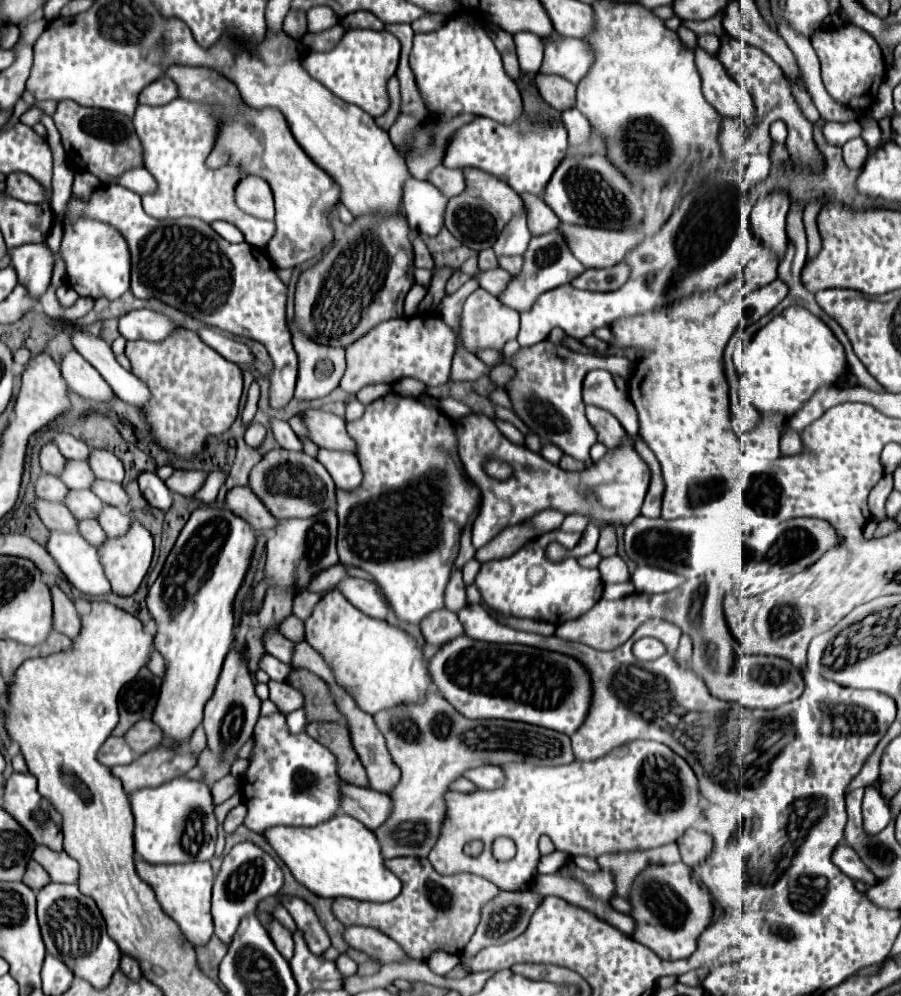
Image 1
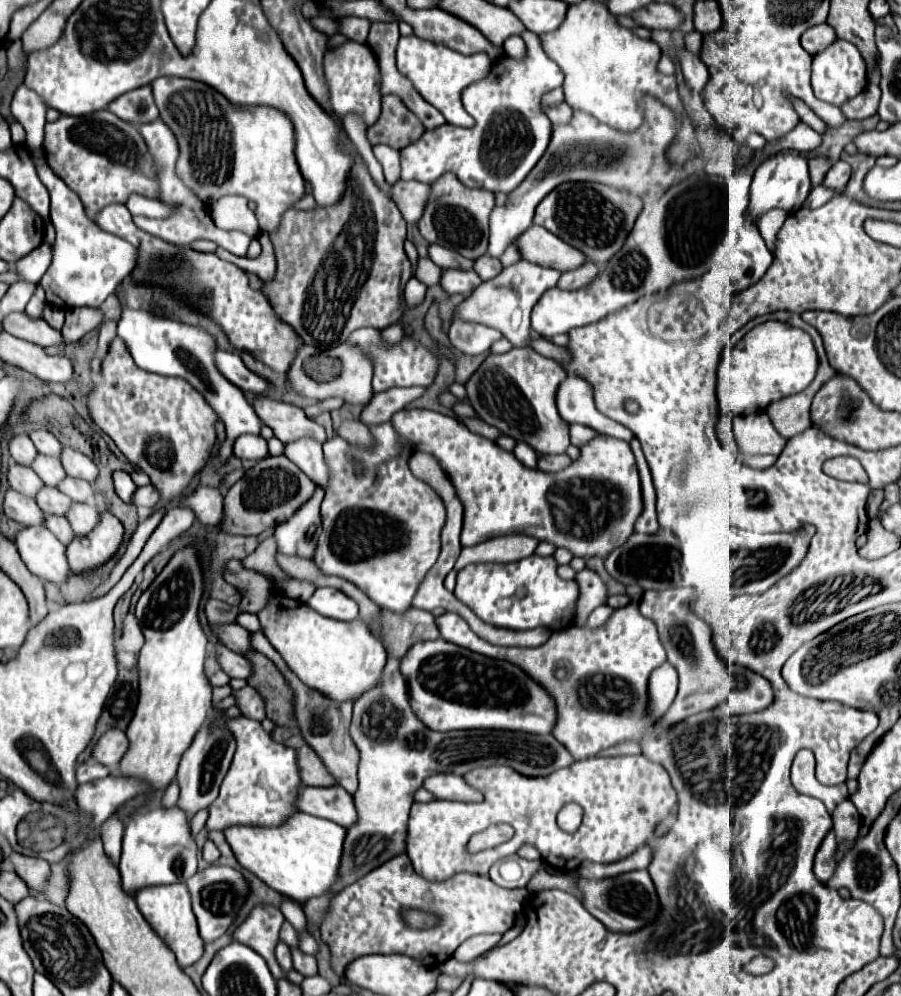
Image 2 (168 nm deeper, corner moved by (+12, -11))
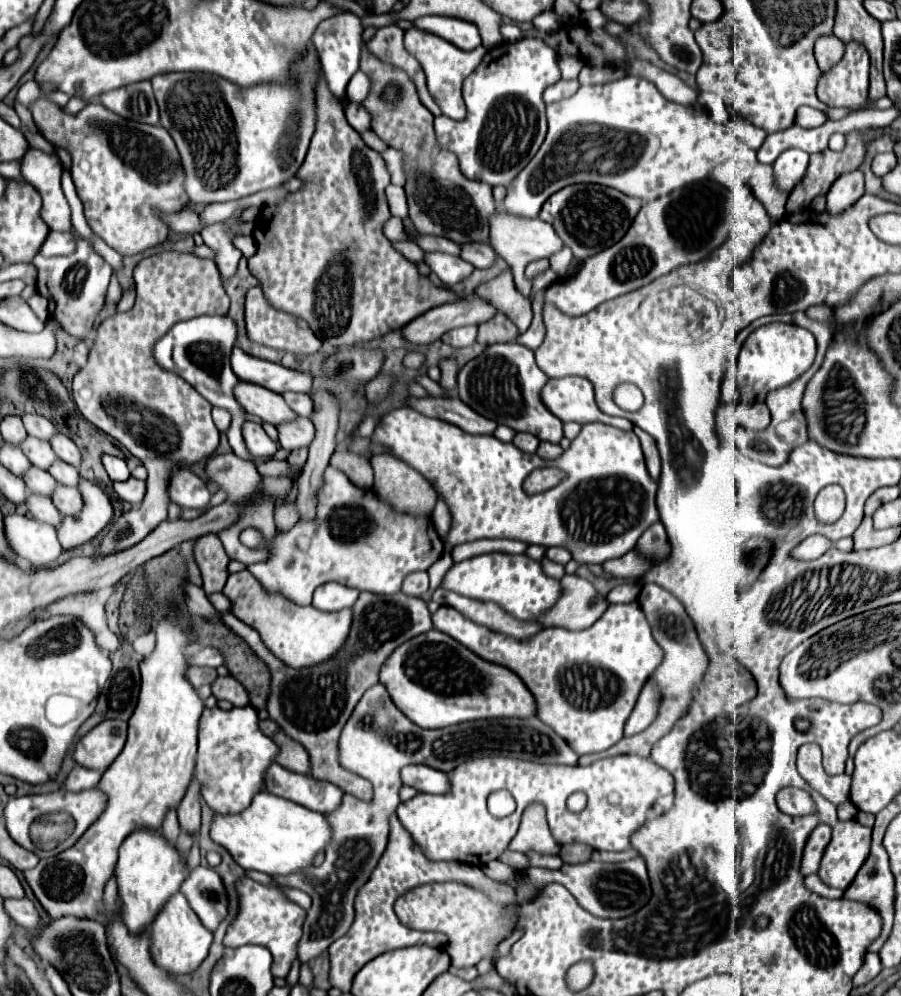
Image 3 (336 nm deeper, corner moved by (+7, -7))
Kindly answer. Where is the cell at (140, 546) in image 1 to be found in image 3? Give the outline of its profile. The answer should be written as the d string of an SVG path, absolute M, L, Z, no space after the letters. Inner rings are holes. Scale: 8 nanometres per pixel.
M82 479L80 493L84 499L84 507L80 509L80 515L62 517L62 523L56 529L58 541L64 549L72 549L76 545L94 539L112 519L110 499L98 485Z

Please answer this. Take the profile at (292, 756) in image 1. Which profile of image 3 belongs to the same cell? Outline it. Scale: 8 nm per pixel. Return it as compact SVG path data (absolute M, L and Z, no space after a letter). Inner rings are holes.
M218 707L204 709L198 723L198 763L196 763L196 779L202 785L202 797L210 805L214 813L240 813L252 801L252 797L264 789L264 773L268 765L274 761L278 747L270 737L266 737L258 729L258 715L254 707L232 707L230 711L222 711Z

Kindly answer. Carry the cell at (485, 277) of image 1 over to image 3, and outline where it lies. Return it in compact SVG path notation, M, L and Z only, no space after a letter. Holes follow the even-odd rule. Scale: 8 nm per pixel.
M424 253L424 263L434 271L444 285L454 285L458 281L464 281L472 273L472 265L462 261L456 255L444 255L444 253Z

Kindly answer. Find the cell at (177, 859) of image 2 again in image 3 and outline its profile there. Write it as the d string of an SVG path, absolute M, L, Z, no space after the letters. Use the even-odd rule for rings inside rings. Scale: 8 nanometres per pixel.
M136 829L128 835L120 847L120 859L114 869L116 885L118 885L118 901L120 901L120 917L122 923L134 935L148 931L152 919L160 913L160 907L168 903L168 899L178 893L182 881L188 875L188 867L180 853L170 845L158 831Z

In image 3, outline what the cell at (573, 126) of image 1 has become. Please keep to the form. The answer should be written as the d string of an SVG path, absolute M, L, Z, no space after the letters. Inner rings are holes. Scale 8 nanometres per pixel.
M560 79L556 81L552 87L548 87L544 91L544 103L554 103L554 101L560 101L560 99L566 99L566 97L572 97L576 91L578 91L580 83L578 79Z

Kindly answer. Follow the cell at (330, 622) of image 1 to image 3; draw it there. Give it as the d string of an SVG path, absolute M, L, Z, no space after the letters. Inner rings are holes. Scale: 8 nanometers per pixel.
M248 569L230 575L222 593L232 603L232 615L256 629L260 633L260 639L264 639L264 645L288 667L310 667L330 659L342 647L350 631L350 609L324 613L312 605L300 607L282 595L268 595Z

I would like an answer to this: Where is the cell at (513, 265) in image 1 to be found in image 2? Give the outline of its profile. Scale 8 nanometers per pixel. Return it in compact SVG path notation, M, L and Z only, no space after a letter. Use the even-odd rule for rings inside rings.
M483 255L483 257L479 257L479 259L475 261L475 273L479 273L483 281L493 279L501 269L503 269L501 261L499 261L499 259L493 259L493 257L489 257L489 255Z

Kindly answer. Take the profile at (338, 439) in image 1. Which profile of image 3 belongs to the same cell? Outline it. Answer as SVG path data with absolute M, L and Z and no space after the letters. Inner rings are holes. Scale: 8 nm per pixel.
M238 381L234 387L234 395L246 413L252 413L272 425L278 425L282 421L290 421L296 417L296 413L284 403L282 395L268 391L256 383Z

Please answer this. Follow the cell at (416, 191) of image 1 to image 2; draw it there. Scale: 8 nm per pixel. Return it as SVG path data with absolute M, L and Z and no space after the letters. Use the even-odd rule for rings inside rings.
M347 115L347 117L343 119L343 129L345 129L347 137L351 139L351 143L353 143L355 151L363 157L365 165L369 167L369 173L371 173L373 181L377 183L377 187L379 187L379 189L383 189L383 191L387 193L387 197L389 197L389 199L393 199L393 195L391 195L391 185L385 181L383 171L381 171L381 163L375 159L373 149L371 149L371 145L369 145L369 141L367 141L367 137L365 137L367 125L363 125L363 121L359 119L359 115Z

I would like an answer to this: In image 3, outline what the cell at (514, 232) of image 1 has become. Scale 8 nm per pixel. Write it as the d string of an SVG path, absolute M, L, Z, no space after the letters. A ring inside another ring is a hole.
M626 75L604 85L582 85L576 95L562 99L560 103L546 105L546 117L548 135L542 147L508 185L508 195L502 209L512 215L538 217L540 207L550 195L574 183L598 183L642 201L652 201L672 193L674 189L706 179L716 165L728 159L728 139L724 137L724 125L712 123L708 119L710 113L702 105L686 107L672 103L656 89L654 83L634 75Z

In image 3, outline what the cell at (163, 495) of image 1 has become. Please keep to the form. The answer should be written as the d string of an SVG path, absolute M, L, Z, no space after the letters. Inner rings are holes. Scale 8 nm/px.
M104 453L102 455L102 463L104 463L104 469L106 469L106 473L110 475L112 481L126 481L130 477L130 469L128 469L124 459Z

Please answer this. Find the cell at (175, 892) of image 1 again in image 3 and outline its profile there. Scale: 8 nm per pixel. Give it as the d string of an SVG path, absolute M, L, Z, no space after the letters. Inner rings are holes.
M176 893L152 923L152 937L150 937L152 961L170 975L186 975L196 971L200 963L206 959L210 943L212 943L212 933L200 923L200 919L190 909L182 893Z

